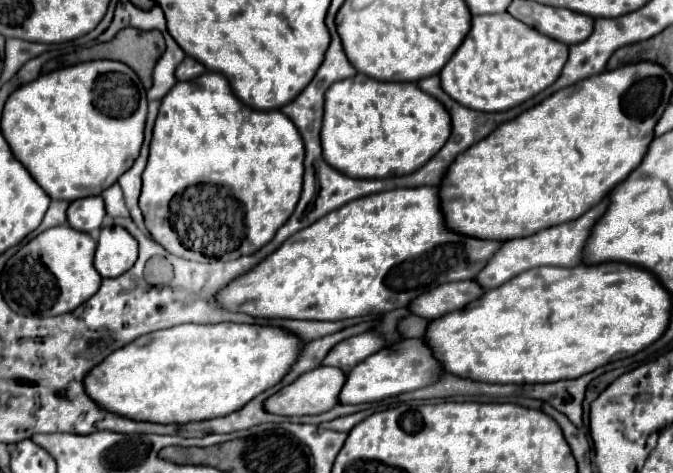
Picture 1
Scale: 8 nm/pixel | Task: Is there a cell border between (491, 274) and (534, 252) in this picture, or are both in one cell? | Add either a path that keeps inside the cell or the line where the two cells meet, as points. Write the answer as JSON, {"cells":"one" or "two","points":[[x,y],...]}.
{"cells":"one","points":[[503,262],[517,251]]}

